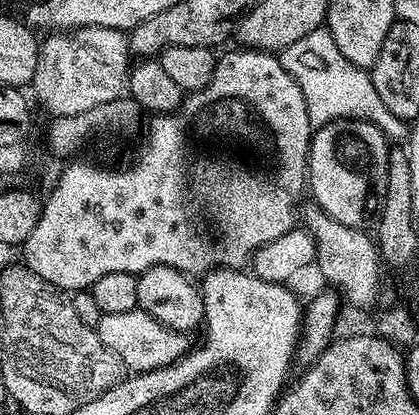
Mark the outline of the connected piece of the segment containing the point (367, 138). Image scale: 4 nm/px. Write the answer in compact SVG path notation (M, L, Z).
M341 118L335 122L325 122L313 131L308 155L308 190L314 193L313 201L325 214L332 216L340 224L359 228L373 219L380 210L380 195L386 185L386 160L390 157L386 133L376 124L359 118Z

